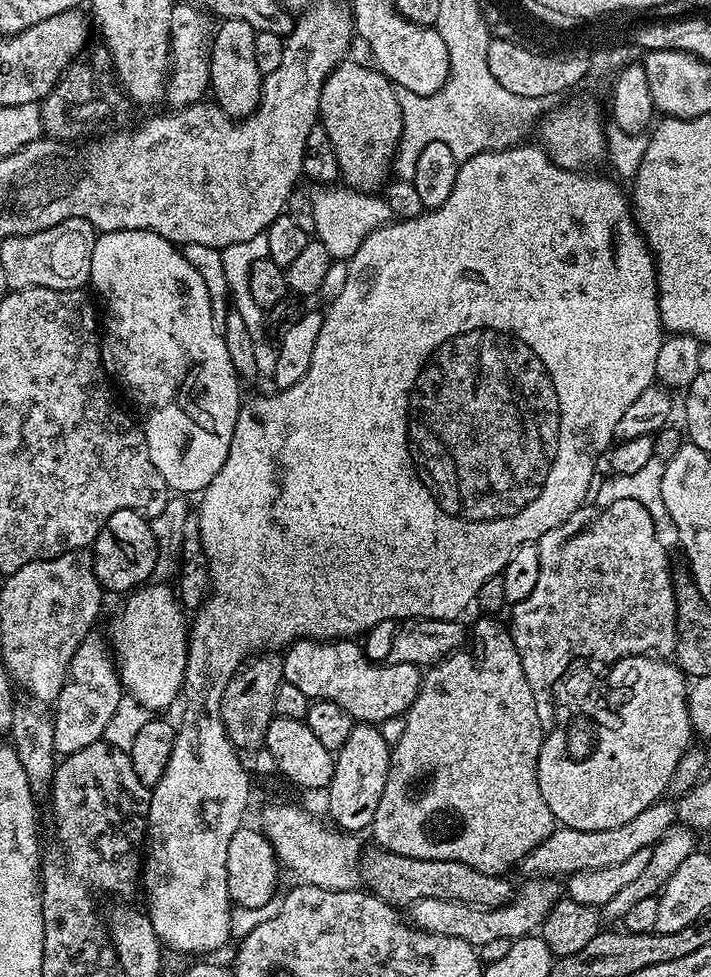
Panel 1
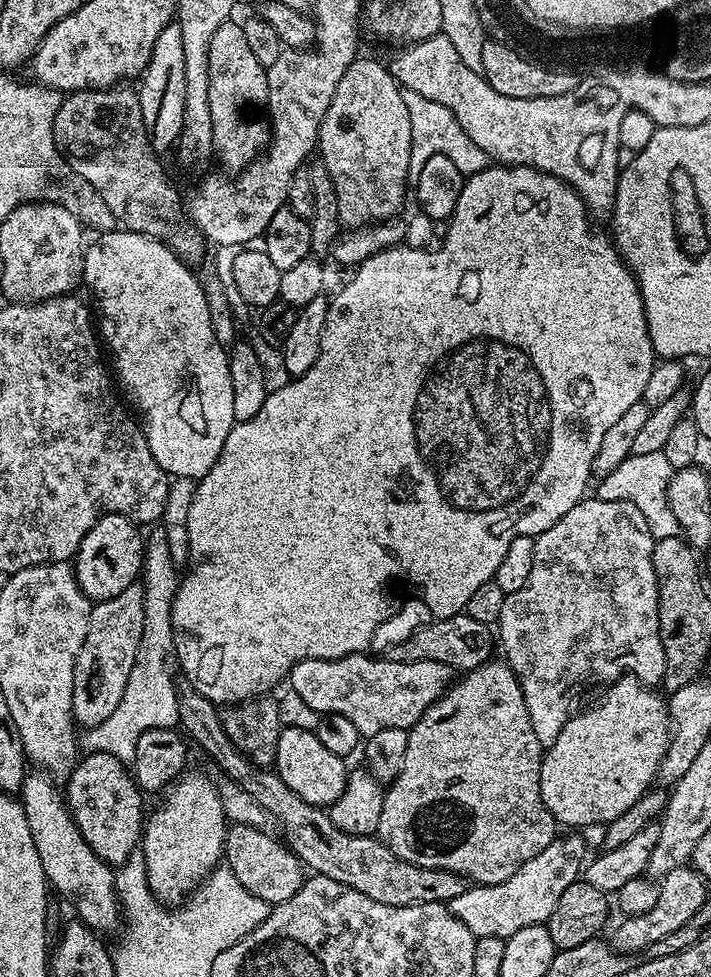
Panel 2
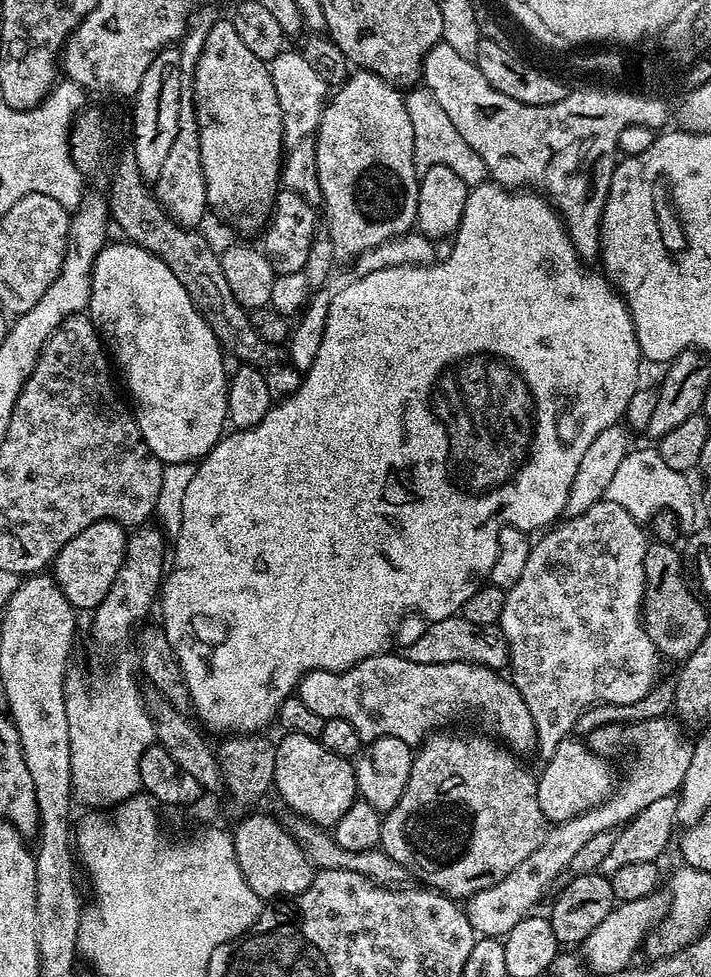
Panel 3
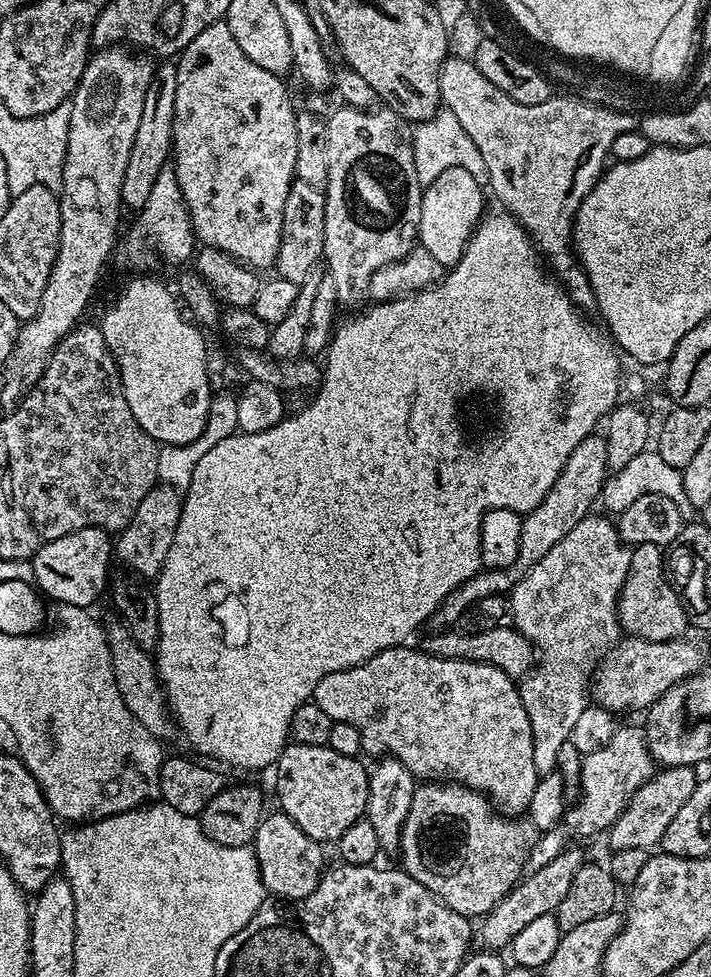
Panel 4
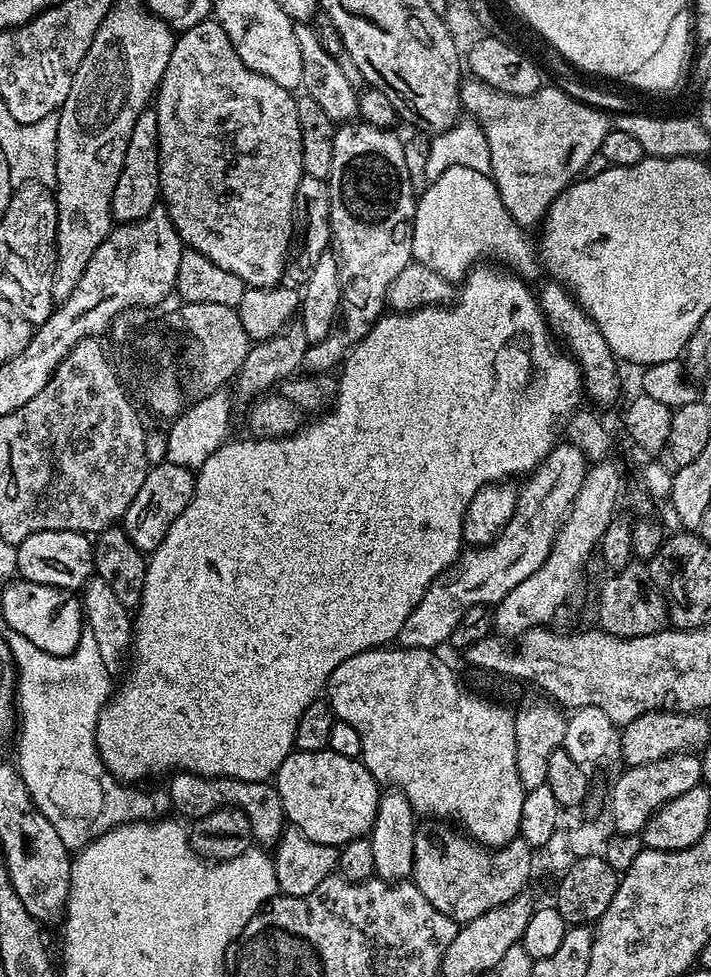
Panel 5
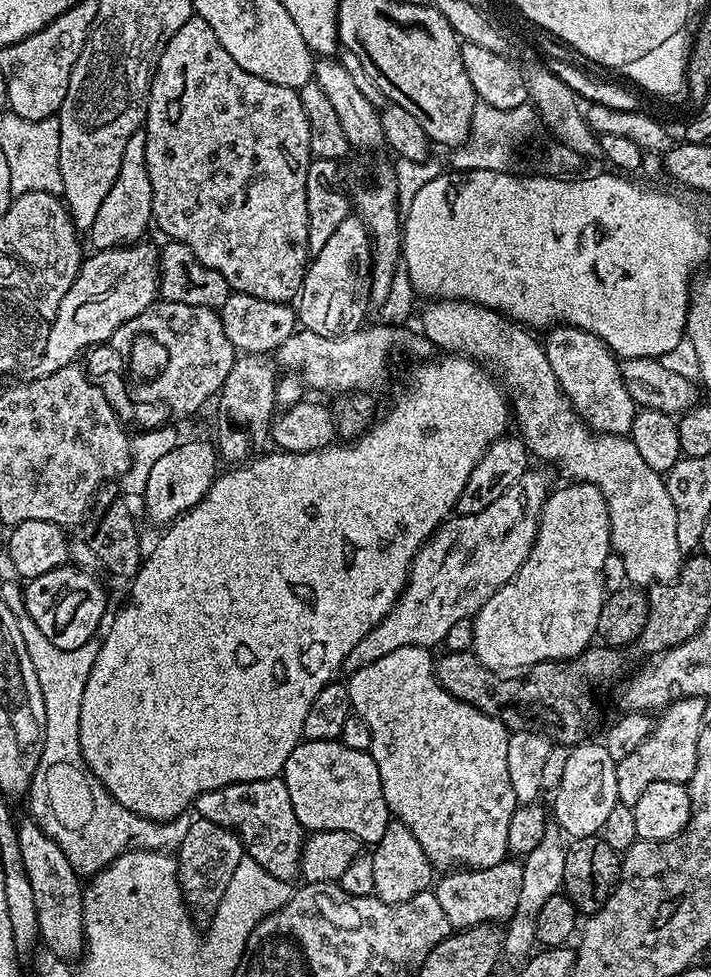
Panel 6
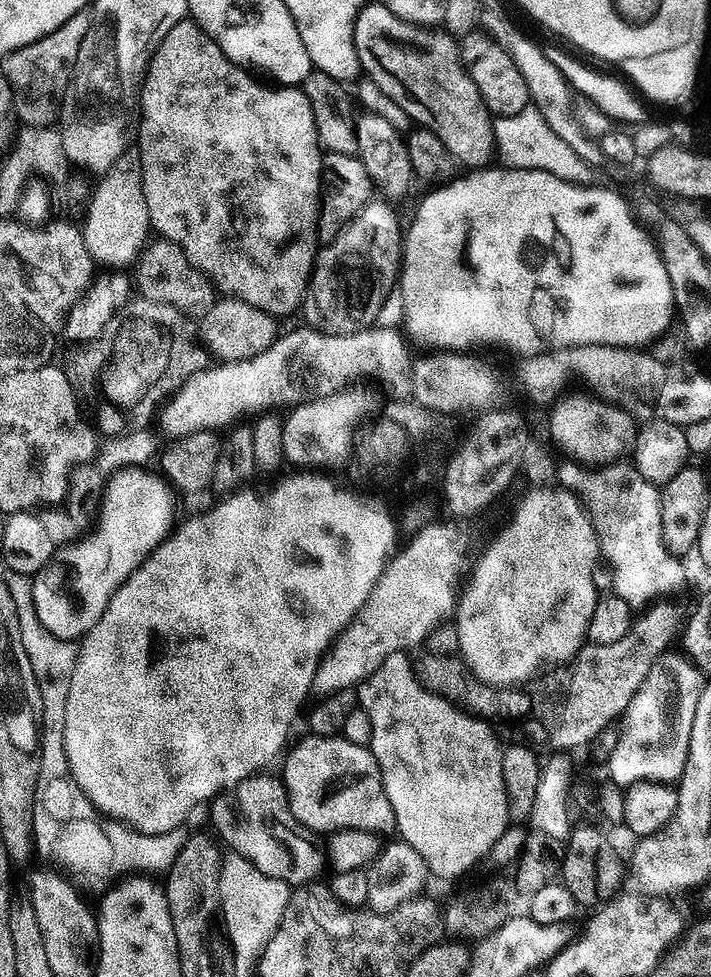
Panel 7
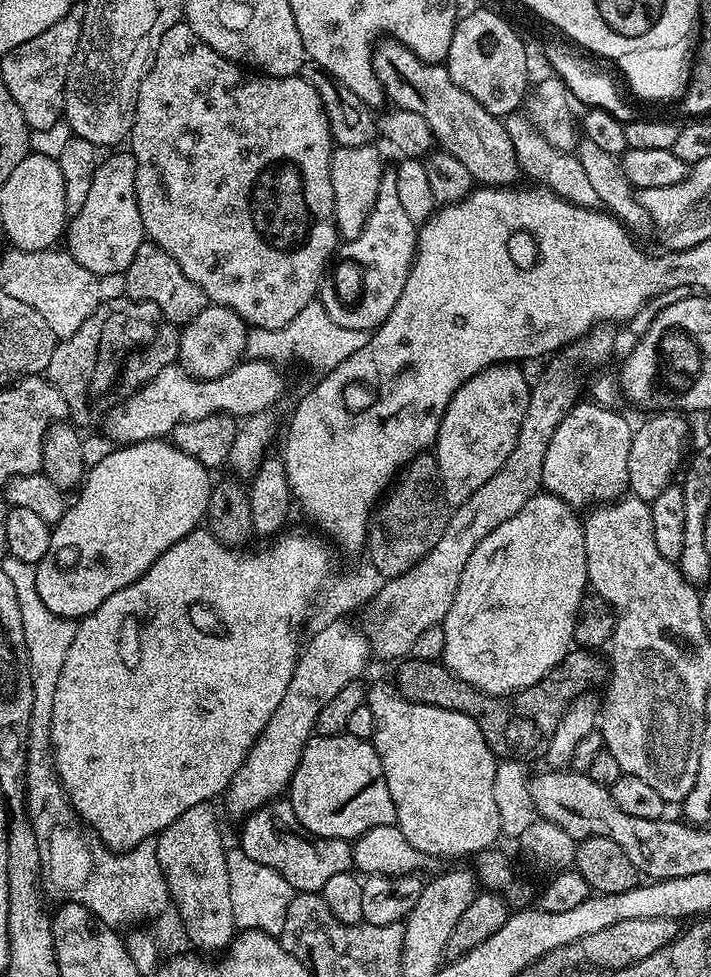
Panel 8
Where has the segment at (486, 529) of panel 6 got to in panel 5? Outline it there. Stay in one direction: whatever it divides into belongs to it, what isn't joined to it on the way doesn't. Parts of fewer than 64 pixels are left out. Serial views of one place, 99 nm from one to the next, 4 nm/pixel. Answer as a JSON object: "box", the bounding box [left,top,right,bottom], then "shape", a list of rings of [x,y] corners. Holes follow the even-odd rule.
{"box":[399,442,590,649],"shape":[[[567,442],[557,443],[544,463],[523,481],[524,489],[519,489],[516,509],[503,532],[491,544],[465,551],[447,575],[431,584],[420,605],[404,623],[399,643],[405,648],[439,649],[439,644],[448,641],[466,610],[479,604],[495,606],[514,586],[526,582],[526,578],[546,562],[560,525],[582,490],[589,467],[590,461],[582,450]]]}

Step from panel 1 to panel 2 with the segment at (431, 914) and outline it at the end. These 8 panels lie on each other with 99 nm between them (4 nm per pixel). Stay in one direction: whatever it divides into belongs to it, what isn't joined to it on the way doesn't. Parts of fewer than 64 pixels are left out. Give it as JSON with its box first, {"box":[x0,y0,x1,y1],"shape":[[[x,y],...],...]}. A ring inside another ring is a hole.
{"box":[450,835,586,938],"shape":[[[557,835],[550,846],[542,850],[542,854],[534,854],[530,862],[522,862],[522,866],[518,866],[518,870],[514,870],[506,882],[465,887],[458,898],[450,901],[452,913],[478,938],[507,938],[518,934],[518,930],[526,930],[526,926],[547,925],[550,914],[554,914],[554,906],[558,906],[558,898],[562,898],[562,890],[577,883],[586,860],[584,840],[580,837],[583,835],[568,835],[572,836]]]}

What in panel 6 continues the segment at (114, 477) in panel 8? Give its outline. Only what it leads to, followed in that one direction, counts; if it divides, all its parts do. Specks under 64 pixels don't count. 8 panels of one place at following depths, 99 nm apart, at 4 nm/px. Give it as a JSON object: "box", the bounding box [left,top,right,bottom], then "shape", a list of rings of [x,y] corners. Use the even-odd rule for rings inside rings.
{"box":[24,568,106,649],"shape":[[[55,568],[52,571],[47,571],[46,574],[39,575],[38,578],[27,581],[27,584],[24,588],[24,609],[29,618],[34,621],[35,625],[38,626],[42,634],[46,636],[54,644],[58,646],[59,649],[77,649],[79,646],[89,643],[95,636],[94,632],[97,630],[103,616],[104,610],[106,608],[106,594],[98,582],[98,578],[95,575],[88,574],[86,572],[81,572],[75,568]]]}

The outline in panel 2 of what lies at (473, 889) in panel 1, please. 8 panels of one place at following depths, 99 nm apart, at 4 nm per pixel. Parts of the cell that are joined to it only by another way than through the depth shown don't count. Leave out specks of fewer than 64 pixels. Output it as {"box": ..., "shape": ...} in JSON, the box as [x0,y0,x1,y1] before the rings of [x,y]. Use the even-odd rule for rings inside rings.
{"box":[175,678,466,906],"shape":[[[186,678],[177,679],[175,683],[180,716],[178,724],[186,733],[187,739],[193,745],[196,743],[220,767],[219,771],[223,775],[238,782],[238,786],[242,786],[246,794],[251,794],[254,802],[266,809],[275,823],[276,820],[280,823],[285,836],[283,839],[309,873],[334,878],[334,882],[342,882],[366,894],[366,898],[374,898],[374,902],[386,902],[390,906],[426,902],[448,904],[464,892],[466,881],[463,876],[450,870],[414,866],[398,858],[376,836],[355,836],[338,830],[325,809],[298,798],[298,794],[294,794],[294,790],[290,790],[286,782],[282,782],[275,770],[257,768],[245,758],[234,746],[234,742],[230,742],[224,729],[221,709],[213,700],[198,694],[198,690],[194,690],[194,686]]]}

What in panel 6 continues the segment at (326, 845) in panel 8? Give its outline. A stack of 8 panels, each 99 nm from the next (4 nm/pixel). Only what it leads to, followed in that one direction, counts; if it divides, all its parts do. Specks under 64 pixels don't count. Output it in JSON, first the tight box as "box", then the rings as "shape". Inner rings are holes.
{"box":[194,776,306,882],"shape":[[[280,776],[227,784],[218,790],[203,792],[196,799],[194,812],[201,820],[218,822],[218,826],[226,826],[230,831],[236,832],[244,844],[247,859],[258,862],[258,866],[274,874],[274,878],[292,882],[300,876],[300,859],[304,849],[306,830],[298,822],[298,814],[294,814],[294,806],[290,806],[290,790],[286,790],[286,782]]]}

